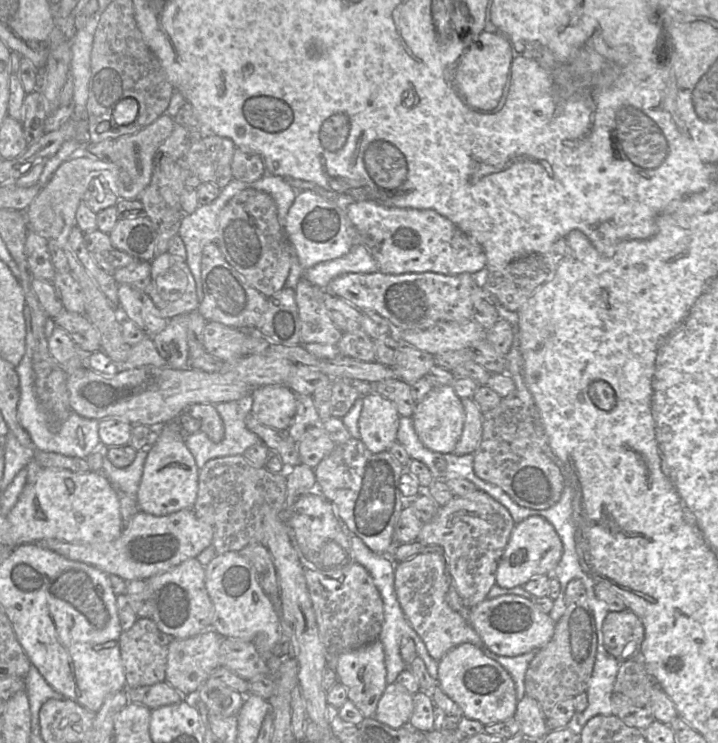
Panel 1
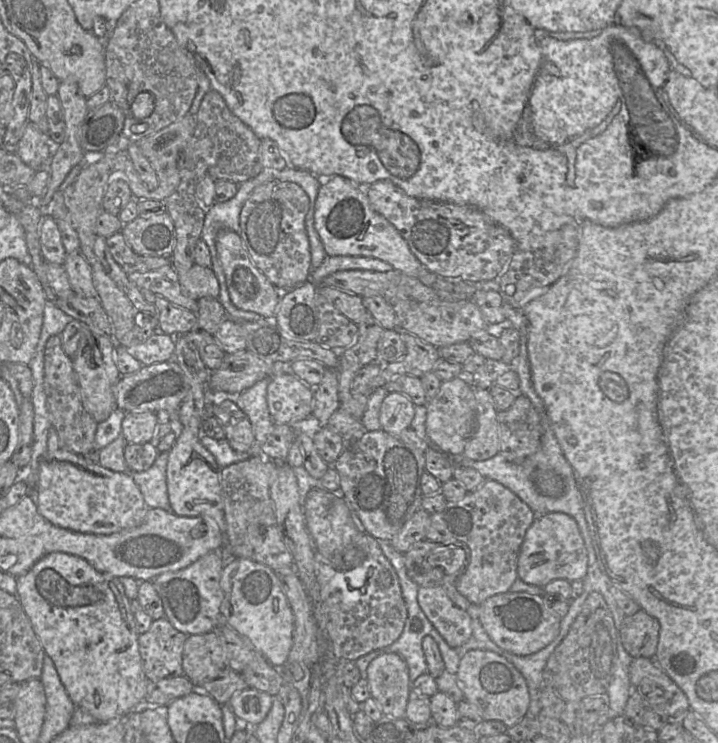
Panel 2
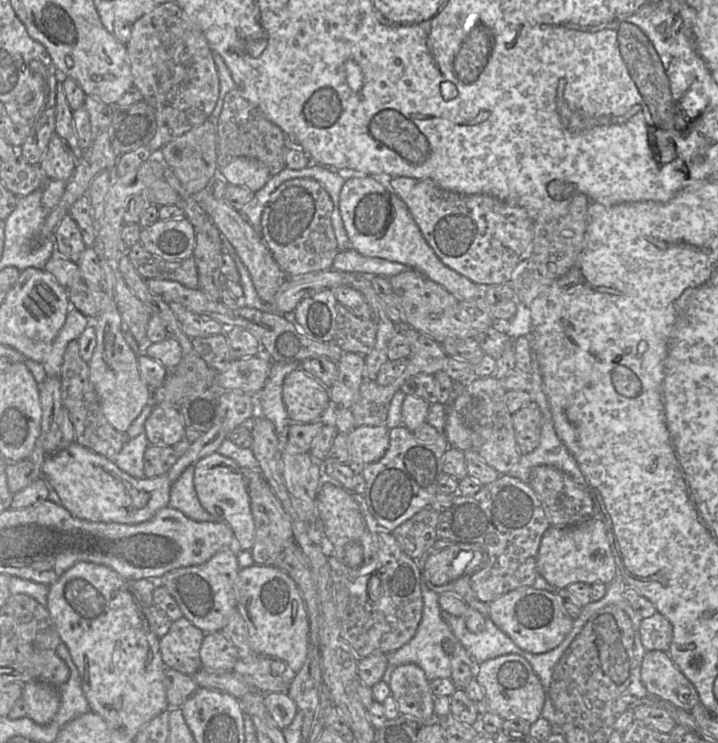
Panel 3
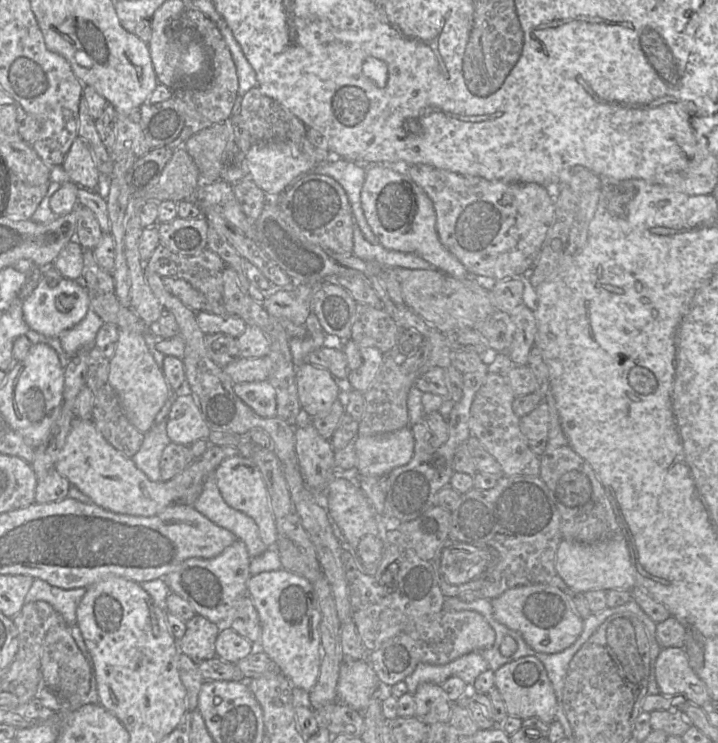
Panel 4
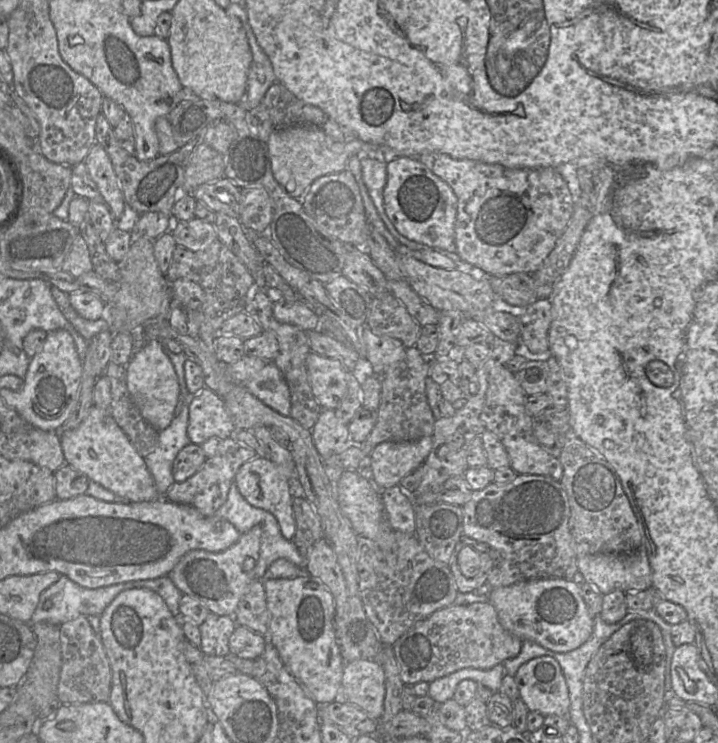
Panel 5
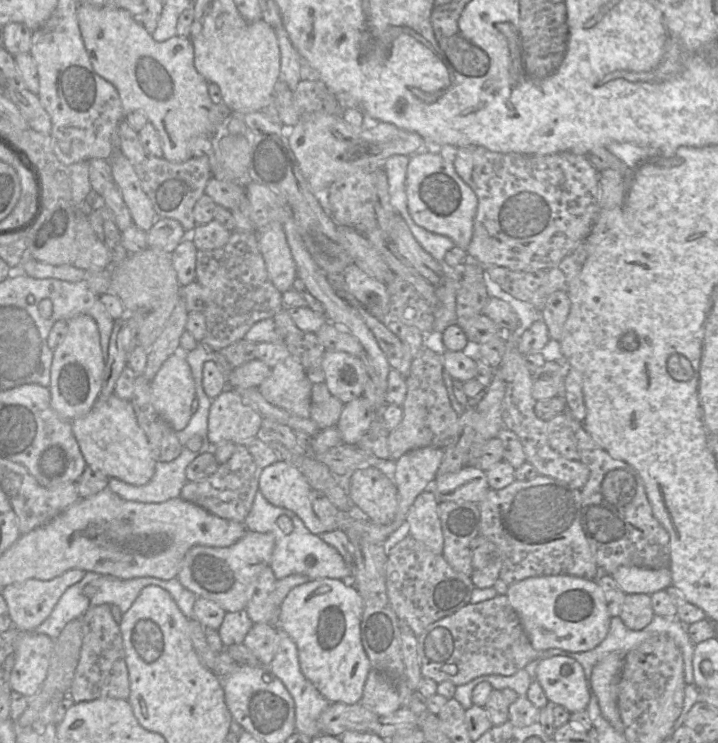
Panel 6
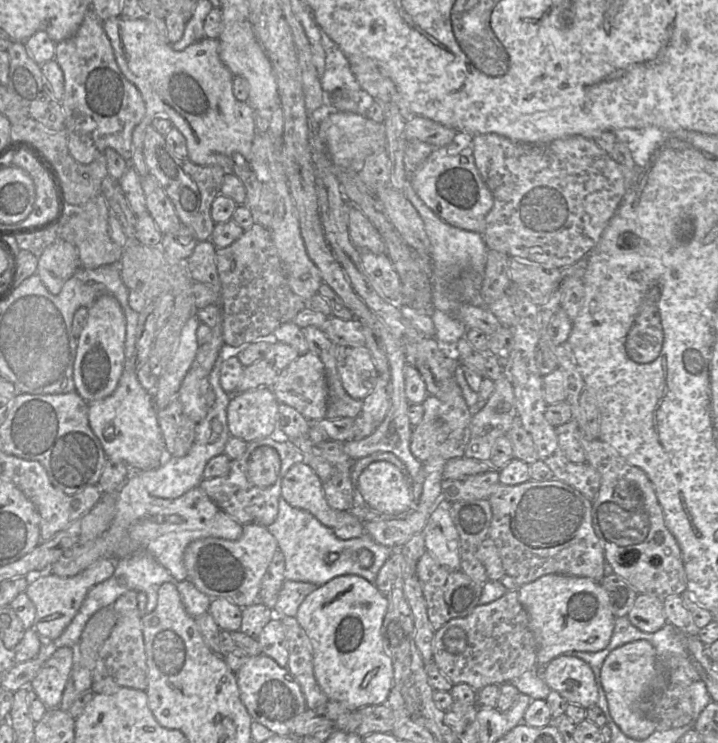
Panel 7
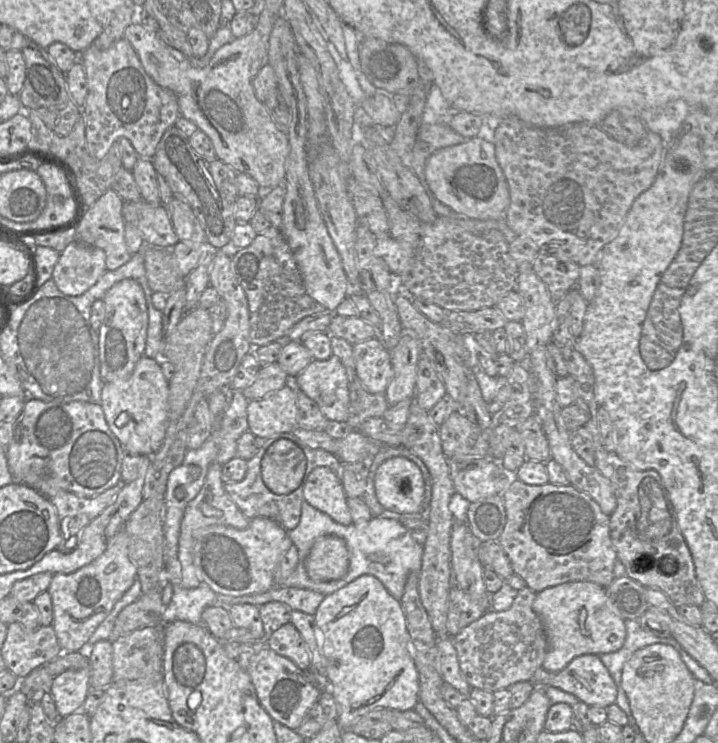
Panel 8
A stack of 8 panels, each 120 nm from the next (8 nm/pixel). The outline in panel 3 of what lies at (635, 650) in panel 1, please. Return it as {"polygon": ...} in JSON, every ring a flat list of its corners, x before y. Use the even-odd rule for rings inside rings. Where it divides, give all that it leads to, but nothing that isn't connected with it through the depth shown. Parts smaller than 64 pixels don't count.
{"polygon":[[660,613,644,618,639,628,640,638,647,651,659,650,668,653,673,627,670,621]]}

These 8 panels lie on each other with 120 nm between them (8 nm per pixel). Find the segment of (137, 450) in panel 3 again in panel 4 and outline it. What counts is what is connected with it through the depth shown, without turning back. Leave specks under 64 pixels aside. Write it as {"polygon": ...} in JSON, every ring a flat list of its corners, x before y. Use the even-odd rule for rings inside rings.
{"polygon":[[171,391,166,403,156,415,153,427,144,433,139,451,131,457,137,468,151,481,162,481,160,459,165,447,171,443,166,431,166,419,176,398,177,396]]}

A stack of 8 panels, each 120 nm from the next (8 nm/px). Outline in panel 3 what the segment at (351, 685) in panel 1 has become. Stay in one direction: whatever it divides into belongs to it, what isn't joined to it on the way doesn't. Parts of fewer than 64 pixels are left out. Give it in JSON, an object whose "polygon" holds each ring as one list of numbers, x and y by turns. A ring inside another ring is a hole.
{"polygon":[[404,664,395,667,389,667,386,671,383,681,388,683,391,697,397,704,400,716,408,716,414,719,431,722,436,719,434,713,435,696,431,693,429,680,424,671,414,664]]}

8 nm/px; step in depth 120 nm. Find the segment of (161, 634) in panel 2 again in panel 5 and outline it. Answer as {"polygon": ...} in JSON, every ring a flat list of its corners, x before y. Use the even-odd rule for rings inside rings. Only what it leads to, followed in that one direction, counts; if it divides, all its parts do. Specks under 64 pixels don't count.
{"polygon":[[210,613,198,626,201,634,200,650,205,656,225,657,230,653,229,639,237,627,232,616]]}

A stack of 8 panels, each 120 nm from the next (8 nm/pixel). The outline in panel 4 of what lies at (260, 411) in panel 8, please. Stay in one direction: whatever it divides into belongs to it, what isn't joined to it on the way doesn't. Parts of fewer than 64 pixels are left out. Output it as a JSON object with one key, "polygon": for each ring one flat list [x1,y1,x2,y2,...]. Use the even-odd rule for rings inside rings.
{"polygon":[[180,395,174,400,166,419,166,431,171,443,186,446,207,439,211,433,191,395]]}

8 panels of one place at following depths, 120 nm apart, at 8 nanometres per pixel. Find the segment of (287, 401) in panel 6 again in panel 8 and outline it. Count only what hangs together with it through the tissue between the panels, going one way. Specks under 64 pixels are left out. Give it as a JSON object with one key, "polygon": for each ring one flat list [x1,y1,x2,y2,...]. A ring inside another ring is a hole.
{"polygon":[[336,356,328,360,314,359,301,373,292,379,297,390,314,400,329,421,346,421,350,406,350,374]]}

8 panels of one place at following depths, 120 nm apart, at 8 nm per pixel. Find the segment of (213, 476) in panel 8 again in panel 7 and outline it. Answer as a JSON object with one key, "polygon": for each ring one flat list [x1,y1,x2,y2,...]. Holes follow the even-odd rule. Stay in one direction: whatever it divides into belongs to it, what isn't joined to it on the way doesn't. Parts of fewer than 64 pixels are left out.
{"polygon":[[132,471,131,473,132,478,127,479,127,481,114,492,116,496,116,514,109,528,102,535,72,548,48,569,33,572,24,577,29,581,37,579,41,575,48,574,63,578,70,577,83,571,100,559,112,559,117,561,137,553,146,552,163,565,176,580,184,581,187,580,184,553,189,544,195,540,208,537,232,541,238,540,241,537,243,525,235,521,231,516,219,508,199,485,177,499,159,499,149,495,138,475,140,472]]}

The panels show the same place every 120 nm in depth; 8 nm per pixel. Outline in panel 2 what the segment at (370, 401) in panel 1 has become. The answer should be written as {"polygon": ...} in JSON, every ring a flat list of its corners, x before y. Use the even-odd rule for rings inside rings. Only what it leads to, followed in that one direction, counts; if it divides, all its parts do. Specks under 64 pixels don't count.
{"polygon":[[387,393,381,403,379,422,381,430,398,437,410,429,416,406,405,396,398,393]]}

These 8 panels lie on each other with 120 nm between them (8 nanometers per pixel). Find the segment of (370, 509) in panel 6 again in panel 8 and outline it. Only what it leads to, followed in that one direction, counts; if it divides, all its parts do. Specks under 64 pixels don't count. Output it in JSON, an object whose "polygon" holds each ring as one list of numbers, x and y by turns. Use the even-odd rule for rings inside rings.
{"polygon":[[414,454,394,456,384,461,374,476,376,496,380,504,387,510,396,513,414,514,427,508,431,500,429,471]]}

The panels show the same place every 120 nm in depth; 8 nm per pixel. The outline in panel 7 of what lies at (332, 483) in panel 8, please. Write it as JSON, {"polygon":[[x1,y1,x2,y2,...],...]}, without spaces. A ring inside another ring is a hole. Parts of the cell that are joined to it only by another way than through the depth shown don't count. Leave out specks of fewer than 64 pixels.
{"polygon":[[304,463,293,465,280,484,281,498,290,506,305,510,331,529,349,524,353,517,347,511,332,509,324,495,324,483]]}

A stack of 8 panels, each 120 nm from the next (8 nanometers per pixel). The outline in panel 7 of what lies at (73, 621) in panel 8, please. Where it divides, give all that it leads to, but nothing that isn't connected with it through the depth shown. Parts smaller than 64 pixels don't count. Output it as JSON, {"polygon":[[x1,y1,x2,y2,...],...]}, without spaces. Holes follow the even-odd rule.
{"polygon":[[100,559,91,566,70,577,59,577,53,574,41,575,30,581,25,594,33,602,36,618,33,629,44,640,56,640,78,613,88,592,97,584,111,578,115,572,116,561]]}

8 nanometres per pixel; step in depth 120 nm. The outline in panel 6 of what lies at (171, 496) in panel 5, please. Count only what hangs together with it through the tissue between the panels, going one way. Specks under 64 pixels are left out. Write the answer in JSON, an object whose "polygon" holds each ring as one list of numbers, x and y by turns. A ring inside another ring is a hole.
{"polygon":[[257,438,234,444,235,451,227,462,220,464,213,474,199,481,187,482,181,489,179,497,220,518,243,523,258,493,262,471,267,466,281,461,281,458]]}

